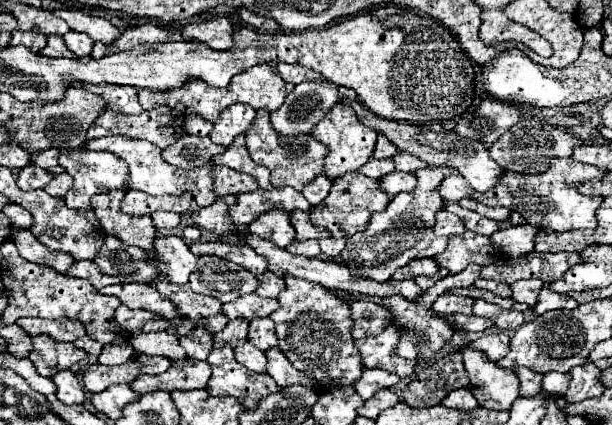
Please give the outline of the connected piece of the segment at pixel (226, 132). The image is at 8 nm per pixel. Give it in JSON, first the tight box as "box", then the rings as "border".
{"box":[210,104,256,146],"border":[[[232,104],[220,112],[210,132],[210,140],[222,146],[230,146],[238,134],[244,134],[256,118],[256,110],[246,104]]]}

